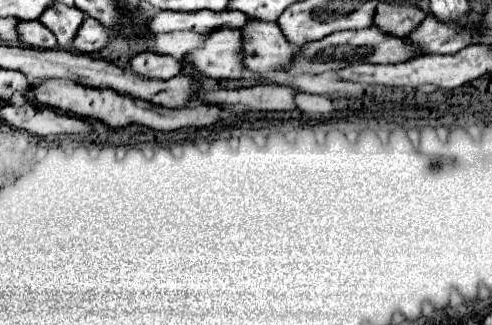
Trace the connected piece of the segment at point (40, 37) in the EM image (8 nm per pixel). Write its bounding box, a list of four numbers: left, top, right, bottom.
[16,21,56,49]

